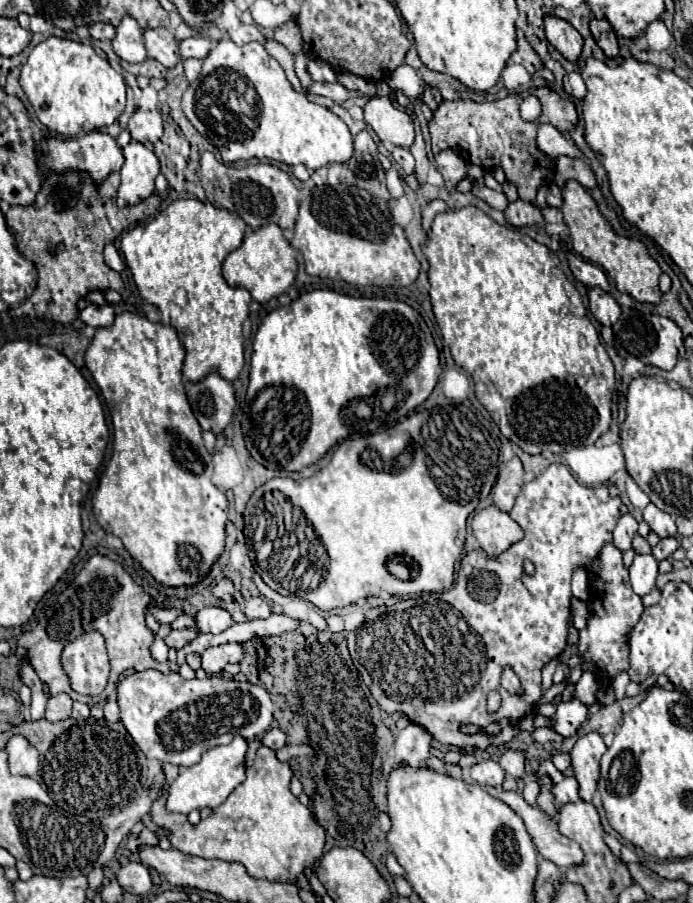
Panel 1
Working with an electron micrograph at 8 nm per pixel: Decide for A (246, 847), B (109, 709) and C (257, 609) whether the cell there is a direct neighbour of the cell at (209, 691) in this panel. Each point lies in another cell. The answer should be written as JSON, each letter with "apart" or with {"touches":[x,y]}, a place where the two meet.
{"A":{"touches":[170,763]},"B":{"touches":[118,710]},"C":"apart"}

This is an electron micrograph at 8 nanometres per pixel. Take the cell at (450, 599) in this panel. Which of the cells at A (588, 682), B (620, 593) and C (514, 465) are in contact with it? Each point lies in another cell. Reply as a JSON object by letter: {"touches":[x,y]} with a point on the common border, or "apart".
{"A":"apart","B":{"touches":[602,547]},"C":{"touches":[515,499]}}

